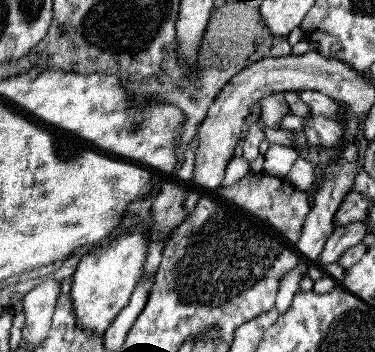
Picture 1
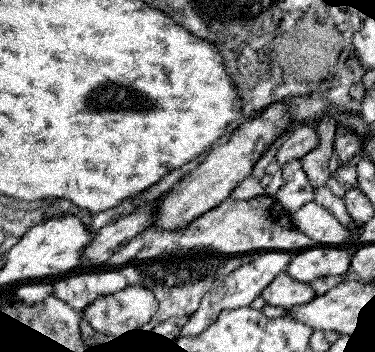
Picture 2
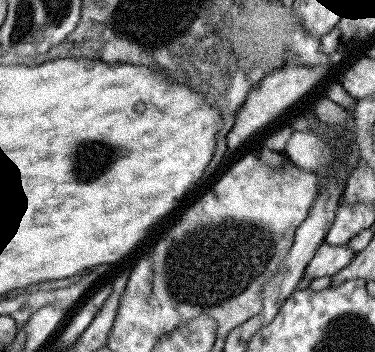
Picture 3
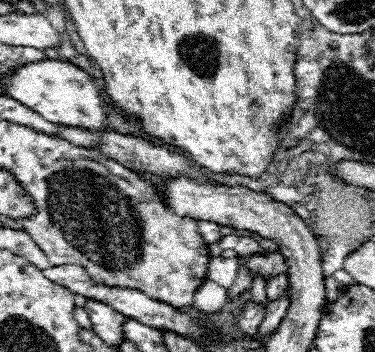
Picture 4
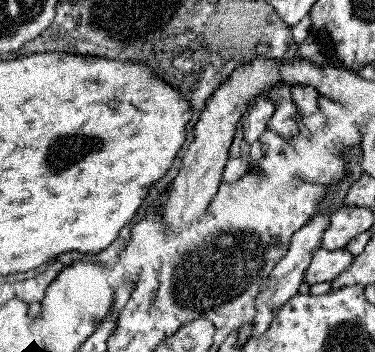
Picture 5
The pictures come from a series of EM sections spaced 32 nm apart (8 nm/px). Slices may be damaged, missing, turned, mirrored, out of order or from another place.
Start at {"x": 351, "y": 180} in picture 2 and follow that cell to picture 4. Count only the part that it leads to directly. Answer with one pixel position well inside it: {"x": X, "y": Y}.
{"x": 257, "y": 285}

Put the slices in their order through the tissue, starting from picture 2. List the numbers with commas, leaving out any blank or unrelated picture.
2, 5, 3, 4, 1

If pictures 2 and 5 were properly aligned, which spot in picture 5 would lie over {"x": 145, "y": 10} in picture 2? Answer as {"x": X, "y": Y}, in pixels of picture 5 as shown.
{"x": 69, "y": 55}

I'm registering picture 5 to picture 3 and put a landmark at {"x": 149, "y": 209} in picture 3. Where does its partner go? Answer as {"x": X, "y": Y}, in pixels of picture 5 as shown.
{"x": 112, "y": 195}

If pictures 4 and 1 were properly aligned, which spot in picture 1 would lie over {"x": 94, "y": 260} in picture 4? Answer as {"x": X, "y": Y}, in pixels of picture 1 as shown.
{"x": 273, "y": 259}

